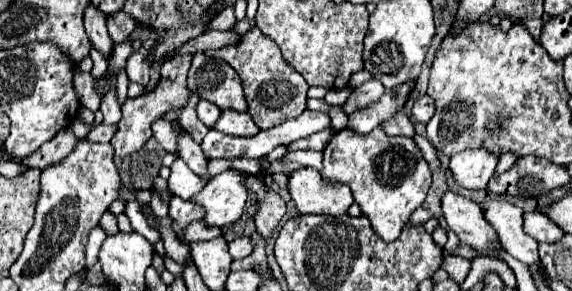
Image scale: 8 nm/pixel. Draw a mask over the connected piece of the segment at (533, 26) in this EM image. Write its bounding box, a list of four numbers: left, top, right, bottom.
[506,17,544,43]

